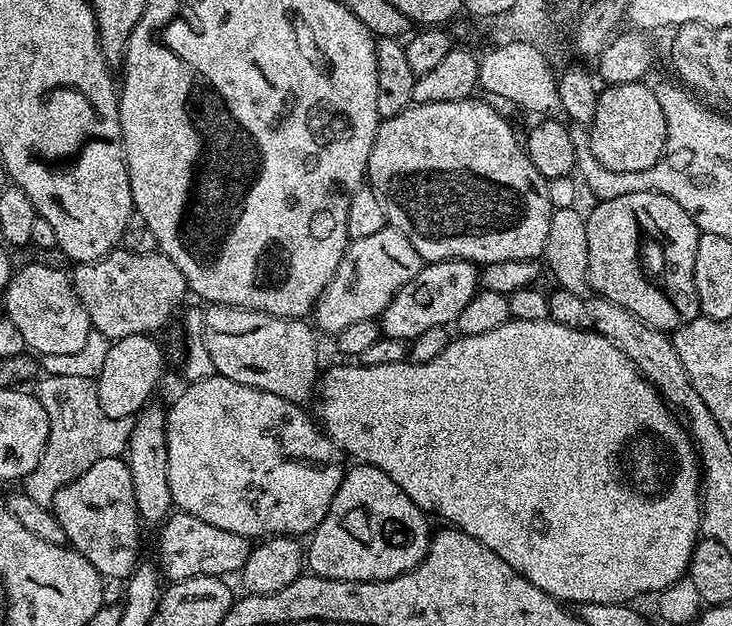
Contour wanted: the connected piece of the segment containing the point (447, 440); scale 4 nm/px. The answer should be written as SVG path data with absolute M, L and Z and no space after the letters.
M509 318L502 326L498 326L498 330L486 330L486 334L474 334L473 336L457 335L455 338L449 339L446 350L442 350L442 354L438 354L438 358L430 358L430 362L425 364L401 362L399 364L387 364L386 366L366 366L359 362L344 363L348 364L340 364L337 368L330 369L329 372L327 369L318 380L318 400L320 396L320 416L318 415L318 420L324 431L328 433L329 438L338 445L341 452L347 454L351 459L353 456L353 461L369 464L386 473L419 508L424 509L425 513L441 512L448 519L445 521L451 527L459 528L460 531L470 534L470 538L482 542L482 546L494 550L494 554L498 554L498 558L502 558L502 562L510 562L510 566L514 566L514 570L518 570L518 574L522 574L522 578L534 582L534 586L538 586L538 590L546 590L546 594L550 594L558 601L567 602L569 605L573 604L572 606L589 604L590 602L628 604L632 602L635 596L644 596L647 592L653 592L653 594L663 592L664 589L669 588L687 573L692 551L700 536L702 461L691 435L686 431L685 425L679 419L676 421L672 417L673 409L666 403L665 397L645 376L640 375L640 372L634 366L634 362L630 362L630 358L626 358L626 354L622 354L622 350L618 350L618 346L614 346L614 342L602 338L598 333L587 328L562 326L549 319L526 322L525 320Z

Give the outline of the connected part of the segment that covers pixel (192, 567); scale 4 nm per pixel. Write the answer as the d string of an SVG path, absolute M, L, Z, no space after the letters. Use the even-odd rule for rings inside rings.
M179 510L169 515L159 532L160 560L158 559L158 564L163 575L172 582L195 576L228 578L231 577L231 572L232 575L239 574L246 566L246 558L252 553L254 547L249 537L234 534L230 530L218 530L218 526L210 526L210 522L202 522L202 518L194 518L188 512Z

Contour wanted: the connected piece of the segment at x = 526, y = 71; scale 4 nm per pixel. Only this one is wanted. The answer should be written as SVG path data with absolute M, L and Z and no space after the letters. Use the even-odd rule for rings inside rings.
M514 41L493 48L480 60L479 87L482 90L509 98L519 109L525 109L533 116L552 116L561 109L557 75L553 74L549 59L537 46Z

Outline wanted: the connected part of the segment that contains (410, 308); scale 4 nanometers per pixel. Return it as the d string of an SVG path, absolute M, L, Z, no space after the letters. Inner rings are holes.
M434 260L425 263L398 290L378 317L381 333L395 340L411 342L425 330L455 325L458 314L466 310L466 302L474 298L480 288L480 273L470 260Z

